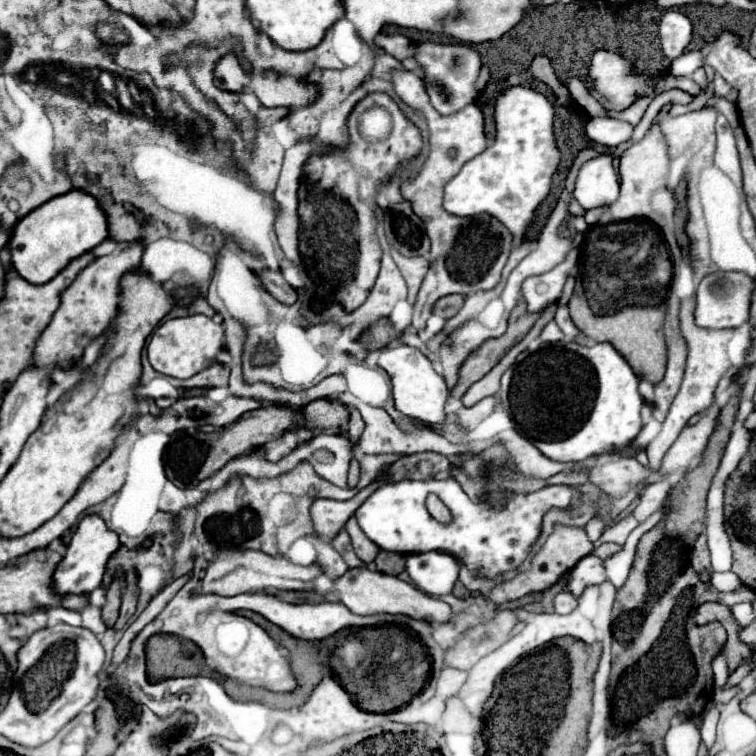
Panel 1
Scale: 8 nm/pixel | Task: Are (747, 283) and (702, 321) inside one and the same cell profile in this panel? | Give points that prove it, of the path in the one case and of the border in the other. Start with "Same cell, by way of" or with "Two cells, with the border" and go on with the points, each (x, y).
Same cell, by way of (728, 308)

